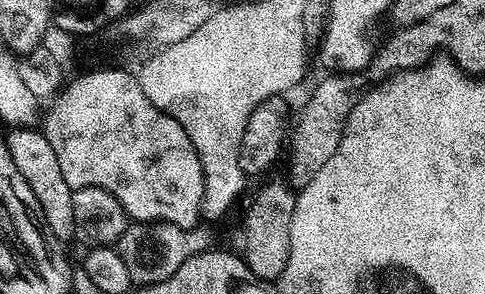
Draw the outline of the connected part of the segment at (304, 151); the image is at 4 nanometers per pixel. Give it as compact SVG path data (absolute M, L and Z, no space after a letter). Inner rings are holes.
M341 72L345 80L334 80L331 74L318 79L315 94L311 94L311 102L300 109L297 125L292 125L291 135L287 140L287 156L289 152L289 172L297 186L305 185L314 176L327 158L335 154L339 133L344 125L345 117L355 105L358 97L349 91L349 72Z

